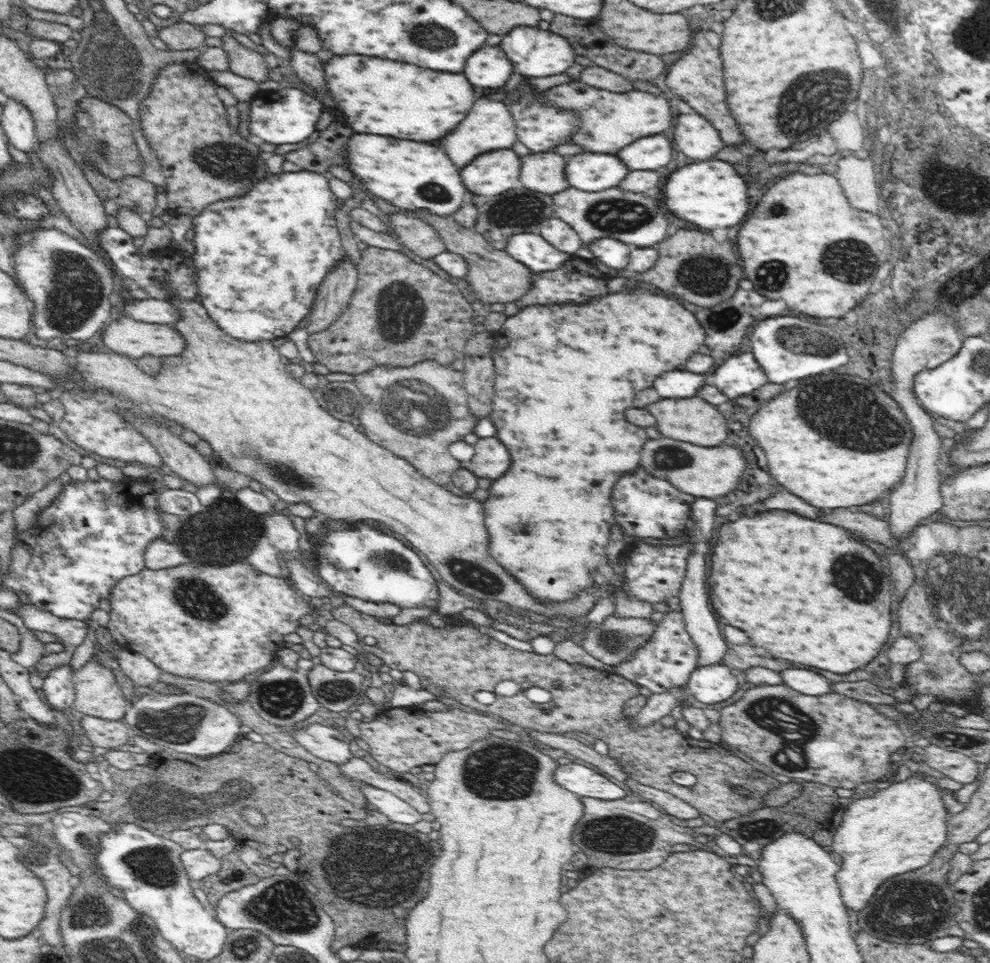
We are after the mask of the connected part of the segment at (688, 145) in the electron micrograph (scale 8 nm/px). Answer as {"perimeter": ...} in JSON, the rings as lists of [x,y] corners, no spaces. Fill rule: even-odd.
{"perimeter":[[[698,113],[676,116],[674,142],[688,158],[710,160],[724,146],[722,137],[710,122],[706,122]]]}

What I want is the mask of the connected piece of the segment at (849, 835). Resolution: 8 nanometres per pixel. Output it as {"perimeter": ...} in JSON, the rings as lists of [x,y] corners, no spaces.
{"perimeter":[[[914,773],[907,778],[897,779],[887,788],[876,790],[873,797],[860,794],[855,796],[845,809],[838,828],[833,832],[833,843],[830,847],[831,851],[842,856],[836,881],[846,907],[856,912],[863,910],[886,879],[922,868],[933,859],[947,839],[946,818],[950,813],[942,802],[942,794],[942,789],[928,782],[924,774]]]}

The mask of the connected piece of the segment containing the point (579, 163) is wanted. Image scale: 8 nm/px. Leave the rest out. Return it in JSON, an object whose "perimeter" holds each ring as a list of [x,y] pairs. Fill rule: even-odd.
{"perimeter":[[[586,152],[566,157],[564,168],[568,186],[586,192],[618,187],[628,172],[630,170],[614,154]]]}

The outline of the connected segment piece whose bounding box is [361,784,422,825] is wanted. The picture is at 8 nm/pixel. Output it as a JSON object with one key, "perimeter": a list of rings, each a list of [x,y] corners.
{"perimeter":[[[368,784],[362,788],[361,792],[368,802],[374,804],[375,810],[382,812],[390,822],[413,825],[422,820],[421,813],[387,790]]]}

